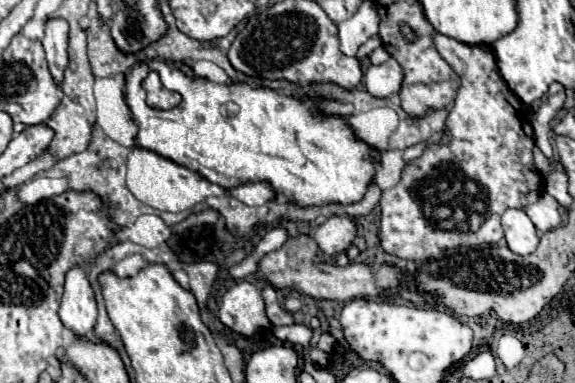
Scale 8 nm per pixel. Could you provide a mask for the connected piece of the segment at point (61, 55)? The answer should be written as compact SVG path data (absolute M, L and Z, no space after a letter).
M49 18L45 22L43 48L47 54L49 70L59 84L63 80L63 72L67 66L67 46L69 46L69 24L63 18Z

